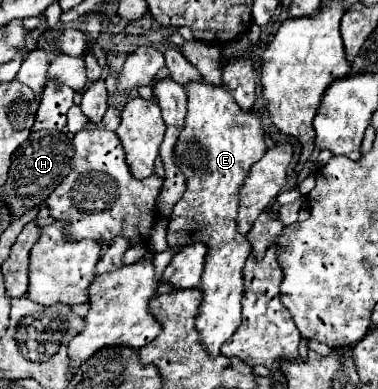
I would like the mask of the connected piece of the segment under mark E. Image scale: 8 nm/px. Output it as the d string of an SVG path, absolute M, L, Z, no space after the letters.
M204 81L186 85L188 115L186 127L176 143L176 163L188 179L184 197L174 205L168 223L168 245L184 247L192 243L206 245L204 273L200 281L202 303L196 315L196 329L200 343L210 357L220 355L220 345L240 325L242 313L242 267L250 257L250 243L244 235L236 233L238 191L250 167L266 153L264 129L254 113L244 113L226 87L212 87Z

